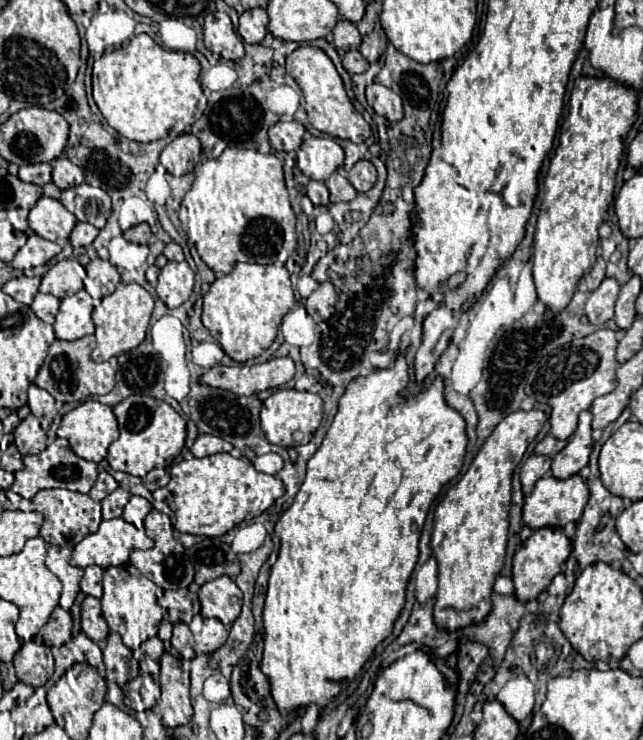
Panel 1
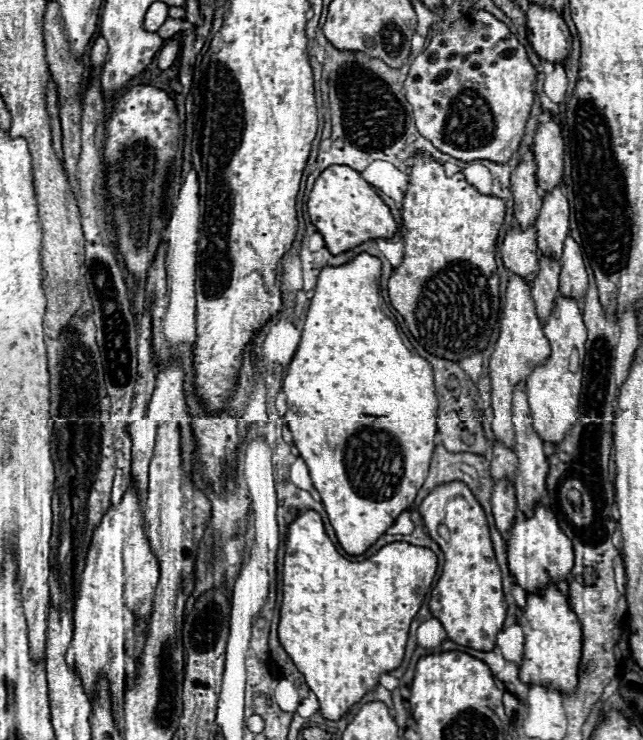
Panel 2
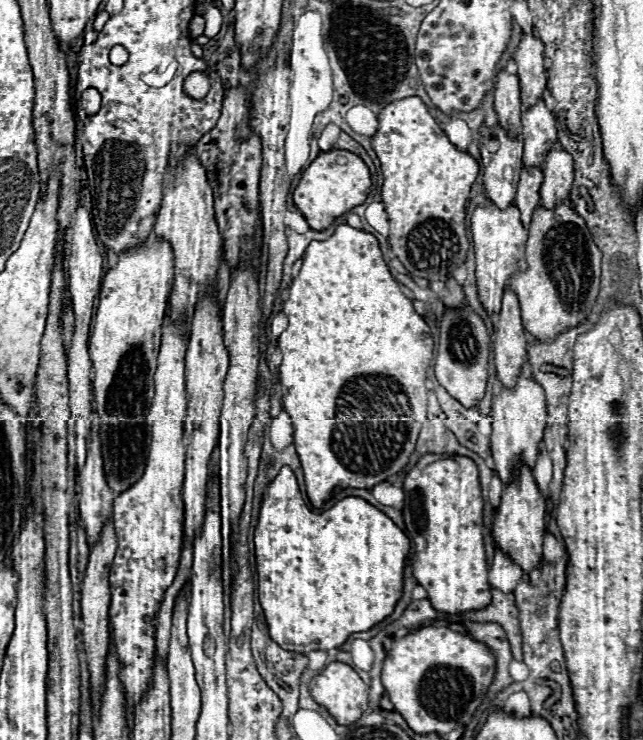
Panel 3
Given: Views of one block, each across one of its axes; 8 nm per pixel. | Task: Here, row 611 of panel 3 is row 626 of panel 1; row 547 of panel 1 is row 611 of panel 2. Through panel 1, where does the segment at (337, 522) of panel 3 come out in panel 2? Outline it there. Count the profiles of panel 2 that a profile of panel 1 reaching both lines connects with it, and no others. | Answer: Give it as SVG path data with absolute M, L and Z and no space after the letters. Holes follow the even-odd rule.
M314 510L290 524L278 638L318 696L326 720L340 720L368 692L374 692L382 674L402 664L410 624L430 592L436 568L432 550L406 542L388 544L364 562L346 560L326 536Z

